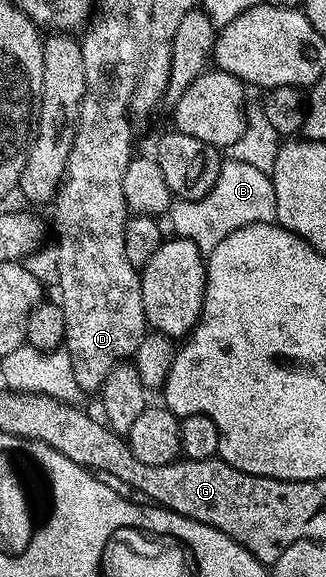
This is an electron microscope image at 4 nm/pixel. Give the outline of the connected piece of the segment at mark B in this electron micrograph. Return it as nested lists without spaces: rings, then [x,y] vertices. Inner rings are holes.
[[[225,160],[220,167],[218,183],[202,199],[197,201],[177,200],[170,210],[173,234],[188,237],[198,246],[200,252],[207,255],[222,243],[226,235],[244,225],[252,225],[252,213],[264,209],[264,201],[272,201],[274,187],[269,174],[258,171],[246,163]]]

